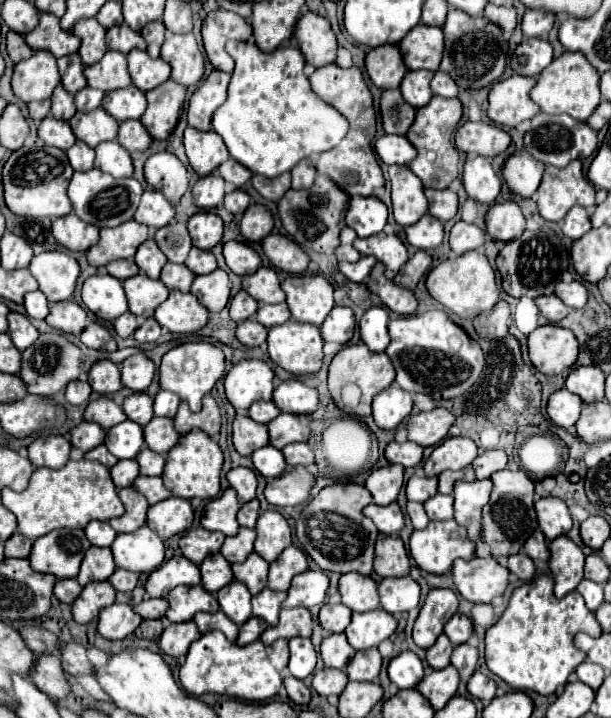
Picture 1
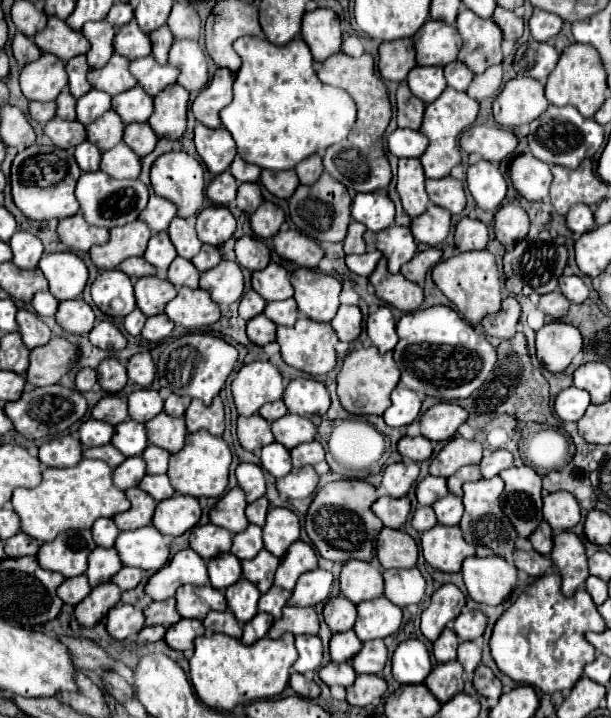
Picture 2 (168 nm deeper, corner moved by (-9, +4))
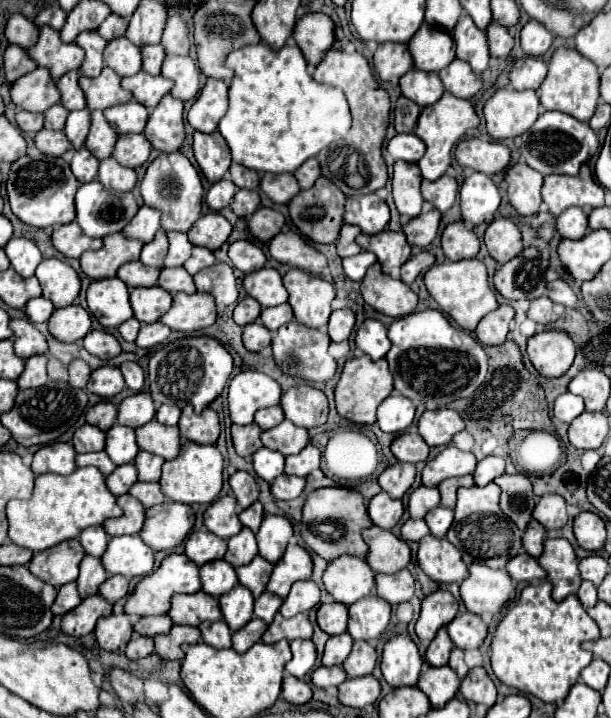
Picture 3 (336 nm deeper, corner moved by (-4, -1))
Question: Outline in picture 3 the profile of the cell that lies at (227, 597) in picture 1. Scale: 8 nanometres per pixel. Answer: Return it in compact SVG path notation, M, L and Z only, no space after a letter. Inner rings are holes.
M237 585L237 587L233 587L233 591L221 595L219 603L221 603L225 623L229 625L231 631L241 629L253 617L253 595L249 589L245 589L241 585Z

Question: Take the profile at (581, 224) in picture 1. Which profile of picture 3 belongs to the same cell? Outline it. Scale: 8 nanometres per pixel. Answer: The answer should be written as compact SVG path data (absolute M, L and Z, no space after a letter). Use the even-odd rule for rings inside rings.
M569 207L557 217L557 231L567 239L583 239L587 235L587 215L579 207Z

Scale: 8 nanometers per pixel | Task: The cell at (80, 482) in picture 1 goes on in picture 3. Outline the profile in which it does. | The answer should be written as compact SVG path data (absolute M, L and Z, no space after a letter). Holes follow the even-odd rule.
M97 467L75 469L71 475L45 473L35 479L35 491L29 501L11 501L7 505L9 539L33 553L45 551L61 541L79 537L85 527L101 525L109 517L121 517L123 511L105 485L105 477Z

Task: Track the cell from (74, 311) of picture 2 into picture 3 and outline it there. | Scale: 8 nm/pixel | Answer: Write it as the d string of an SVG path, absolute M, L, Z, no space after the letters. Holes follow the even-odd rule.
M81 305L55 309L49 319L49 333L61 343L75 343L91 331L91 317Z

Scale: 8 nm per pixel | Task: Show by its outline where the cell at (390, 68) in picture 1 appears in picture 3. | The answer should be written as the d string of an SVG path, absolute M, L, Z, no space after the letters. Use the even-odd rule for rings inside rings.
M381 43L373 57L375 71L383 81L397 83L397 79L413 67L407 45L403 43Z

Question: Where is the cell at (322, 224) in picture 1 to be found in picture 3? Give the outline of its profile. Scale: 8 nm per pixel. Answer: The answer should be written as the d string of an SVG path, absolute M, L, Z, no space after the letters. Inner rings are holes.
M323 175L315 181L315 185L307 191L299 191L291 201L289 201L289 217L293 225L307 235L315 243L335 243L339 237L339 229L343 225L343 203L345 195L343 191L337 191L329 179Z

